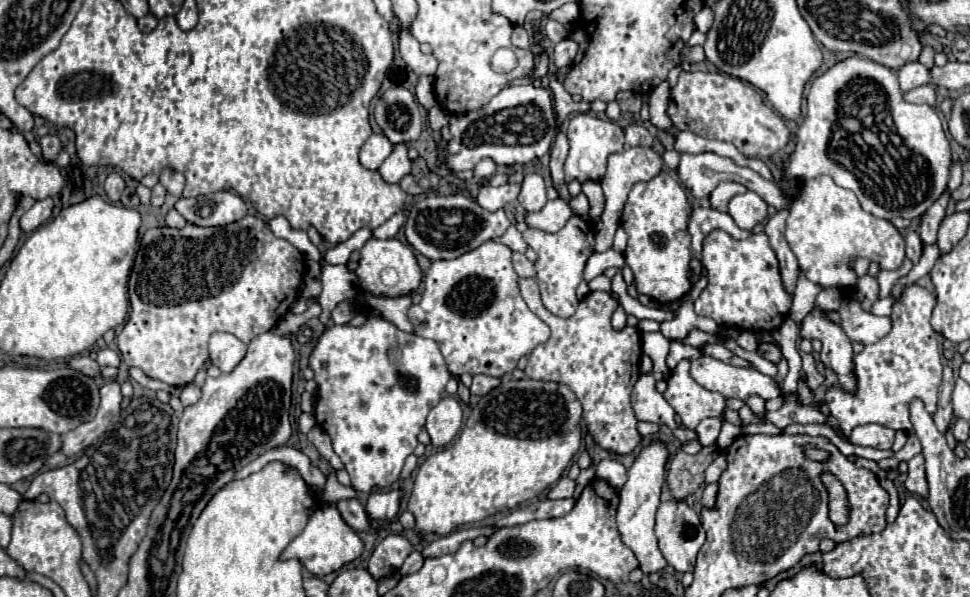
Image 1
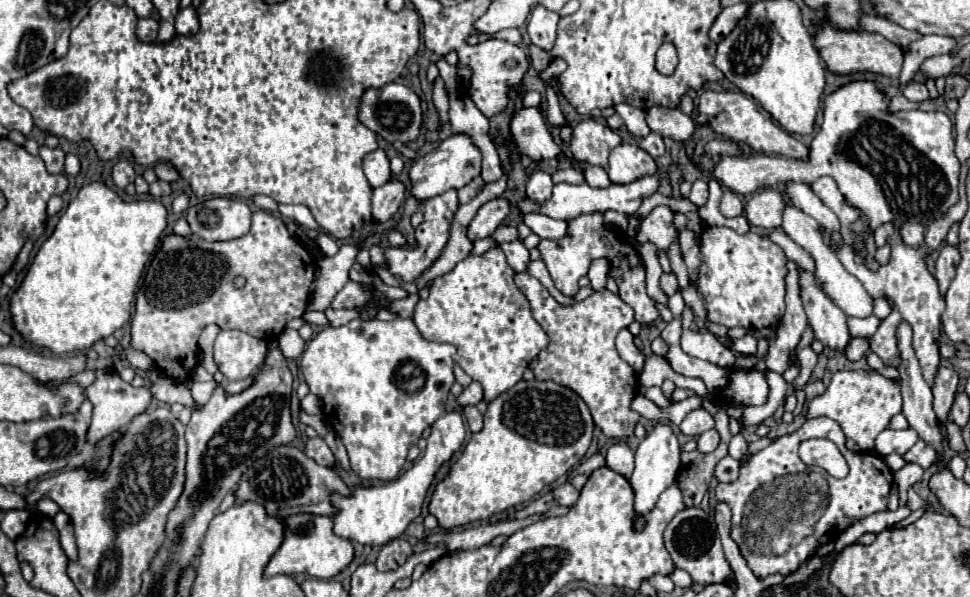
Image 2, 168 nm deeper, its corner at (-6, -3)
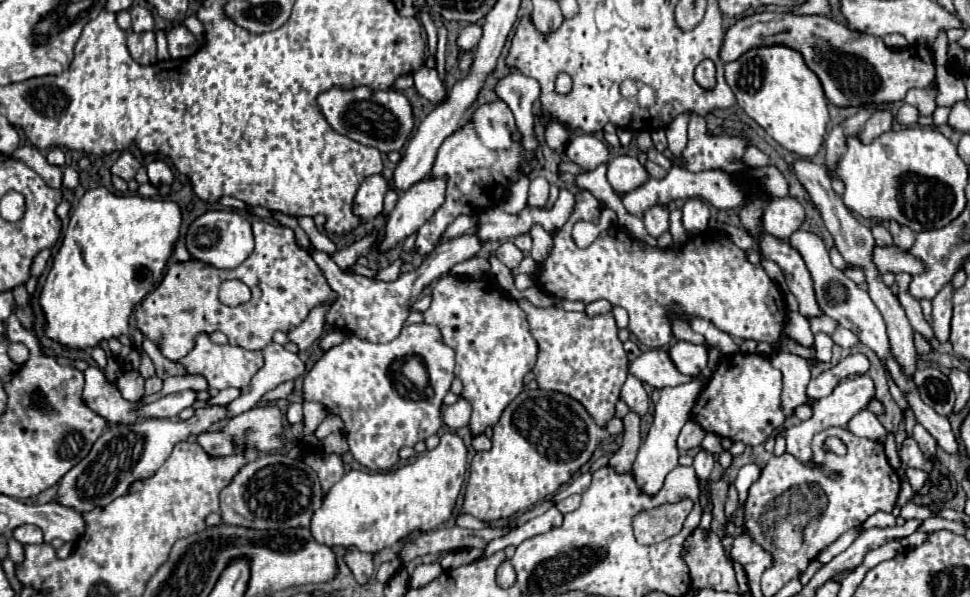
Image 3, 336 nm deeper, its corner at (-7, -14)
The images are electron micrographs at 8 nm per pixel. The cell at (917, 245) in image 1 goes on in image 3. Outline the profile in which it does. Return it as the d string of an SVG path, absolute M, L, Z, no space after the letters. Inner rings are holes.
M891 222L889 224L889 232L891 232L891 236L893 236L893 242L895 242L895 246L897 248L901 248L901 250L909 250L911 246L913 246L913 242L915 242L915 232L913 230L909 230L907 226L897 226L897 222Z

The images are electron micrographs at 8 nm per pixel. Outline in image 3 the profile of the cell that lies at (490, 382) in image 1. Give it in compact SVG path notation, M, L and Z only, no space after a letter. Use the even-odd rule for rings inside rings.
M459 398L453 406L447 406L443 410L443 422L453 430L469 426L469 420L471 420L471 404L465 398Z

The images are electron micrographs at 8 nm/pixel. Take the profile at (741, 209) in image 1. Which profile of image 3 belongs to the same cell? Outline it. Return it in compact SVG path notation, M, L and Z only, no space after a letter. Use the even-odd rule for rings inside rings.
M785 196L769 202L763 208L761 226L767 234L779 240L787 240L795 230L799 230L803 218L805 218L803 206L795 198Z

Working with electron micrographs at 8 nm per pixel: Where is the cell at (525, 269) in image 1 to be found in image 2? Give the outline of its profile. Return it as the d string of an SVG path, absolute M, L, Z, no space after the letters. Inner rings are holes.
M512 241L512 243L502 243L500 249L504 251L506 259L508 259L508 265L520 273L520 271L526 271L528 263L530 263L530 257L528 257L528 249L522 245L522 241Z

